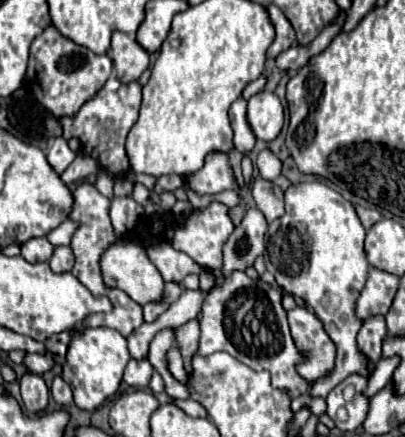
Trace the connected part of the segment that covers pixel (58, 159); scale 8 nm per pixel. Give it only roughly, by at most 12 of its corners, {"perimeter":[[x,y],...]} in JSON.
{"perimeter":[[64,137],[48,149],[48,163],[60,175],[76,157]]}

